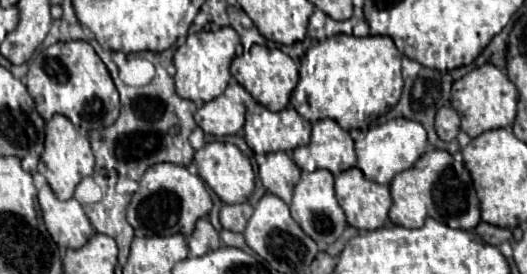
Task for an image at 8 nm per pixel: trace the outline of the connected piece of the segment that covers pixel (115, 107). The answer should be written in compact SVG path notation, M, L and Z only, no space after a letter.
M83 40L57 42L37 54L27 72L27 90L45 120L51 120L53 114L63 114L77 128L101 130L119 116L119 92L101 58Z

